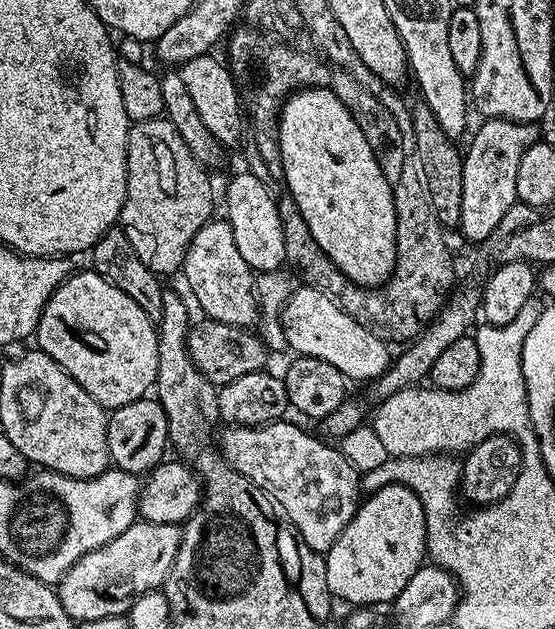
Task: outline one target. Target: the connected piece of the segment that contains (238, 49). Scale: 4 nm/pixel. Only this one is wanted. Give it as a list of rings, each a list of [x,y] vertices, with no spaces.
[[[248,27],[236,28],[228,38],[229,47],[227,49],[227,64],[230,73],[237,82],[238,92],[241,95],[242,102],[245,104],[245,109],[253,109],[248,115],[255,115],[257,121],[254,125],[259,127],[258,131],[265,130],[273,149],[279,149],[278,139],[276,137],[277,125],[280,121],[281,106],[286,98],[292,96],[298,89],[302,88],[328,88],[332,81],[332,68],[318,56],[297,51],[291,47],[273,43],[263,37],[258,30],[253,30]]]

